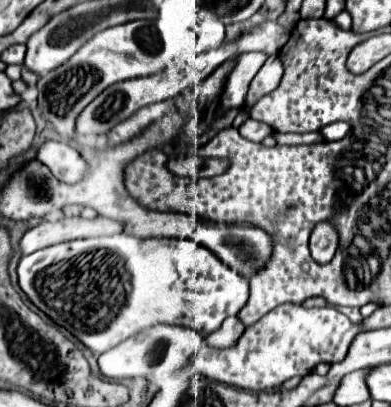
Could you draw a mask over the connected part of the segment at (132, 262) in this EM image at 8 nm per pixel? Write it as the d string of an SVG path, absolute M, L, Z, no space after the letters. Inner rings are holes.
M109 236L103 244L95 244L95 238L71 240L23 256L17 274L19 286L29 300L55 324L77 336L95 356L155 324L183 324L207 336L217 330L227 316L239 314L249 298L249 282L239 278L239 274L221 264L213 252L193 240L143 240L135 236Z

